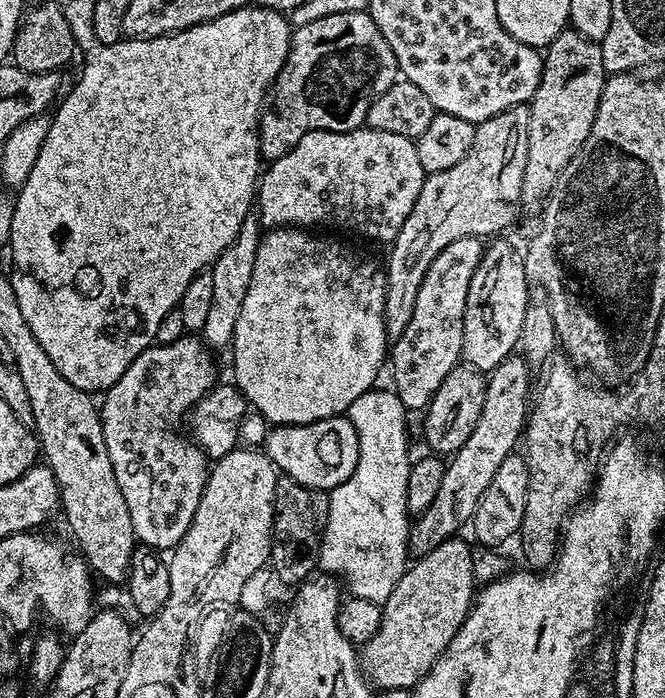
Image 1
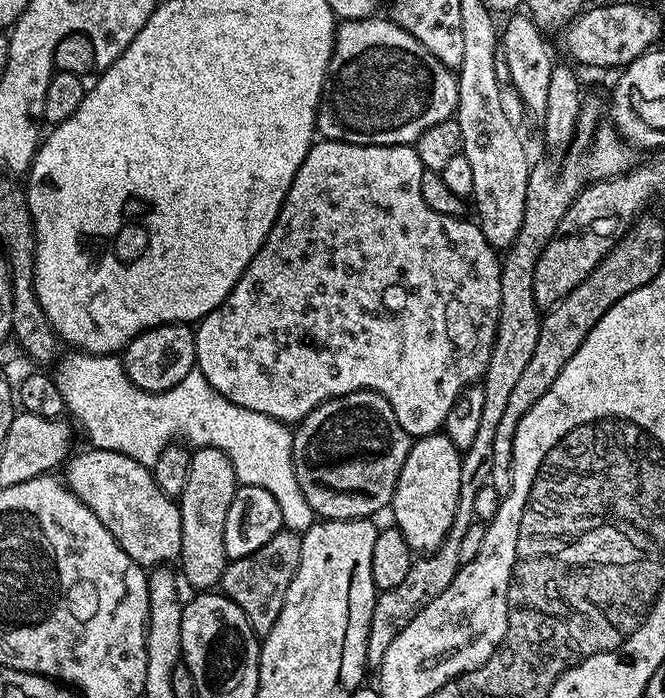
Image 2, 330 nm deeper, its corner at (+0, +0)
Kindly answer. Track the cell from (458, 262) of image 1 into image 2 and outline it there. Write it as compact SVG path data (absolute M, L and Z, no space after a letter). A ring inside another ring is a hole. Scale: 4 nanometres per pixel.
M323 138L317 139L313 143L312 148L308 151L306 158L302 162L302 166L298 170L298 174L294 174L294 182L282 202L280 213L270 230L270 234L266 238L266 242L258 250L258 254L254 254L250 266L246 266L246 270L240 275L236 285L232 287L230 295L213 312L206 314L203 320L195 325L196 368L210 382L210 386L214 386L214 390L218 394L222 394L227 400L234 402L238 406L242 406L246 410L254 410L258 414L266 414L275 420L299 422L305 416L309 416L318 405L324 404L328 400L333 400L336 396L345 396L351 392L363 392L367 390L382 394L386 398L386 402L390 402L390 406L398 418L398 426L402 426L402 430L406 430L409 436L413 438L430 436L433 432L439 432L443 429L446 414L450 414L450 406L454 406L454 398L458 398L458 394L464 388L467 388L468 385L477 383L488 368L492 347L496 341L498 310L500 309L501 257L498 255L497 249L492 248L490 242L486 242L479 223L472 221L471 224L468 218L438 214L438 210L430 210L430 206L426 206L426 198L420 200L420 195L422 194L422 174L425 170L418 158L415 147L410 144L351 144L350 142L342 142L341 140L325 140Z

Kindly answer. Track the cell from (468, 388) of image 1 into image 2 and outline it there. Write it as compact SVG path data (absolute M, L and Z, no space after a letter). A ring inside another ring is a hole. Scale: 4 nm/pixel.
M443 431L433 432L430 436L422 436L412 441L412 449L402 466L402 474L398 474L396 489L392 495L390 513L394 519L395 527L406 538L406 542L412 547L413 553L431 554L446 538L450 526L454 522L454 514L458 510L458 490L462 482L462 462L460 461L461 449L450 442Z

